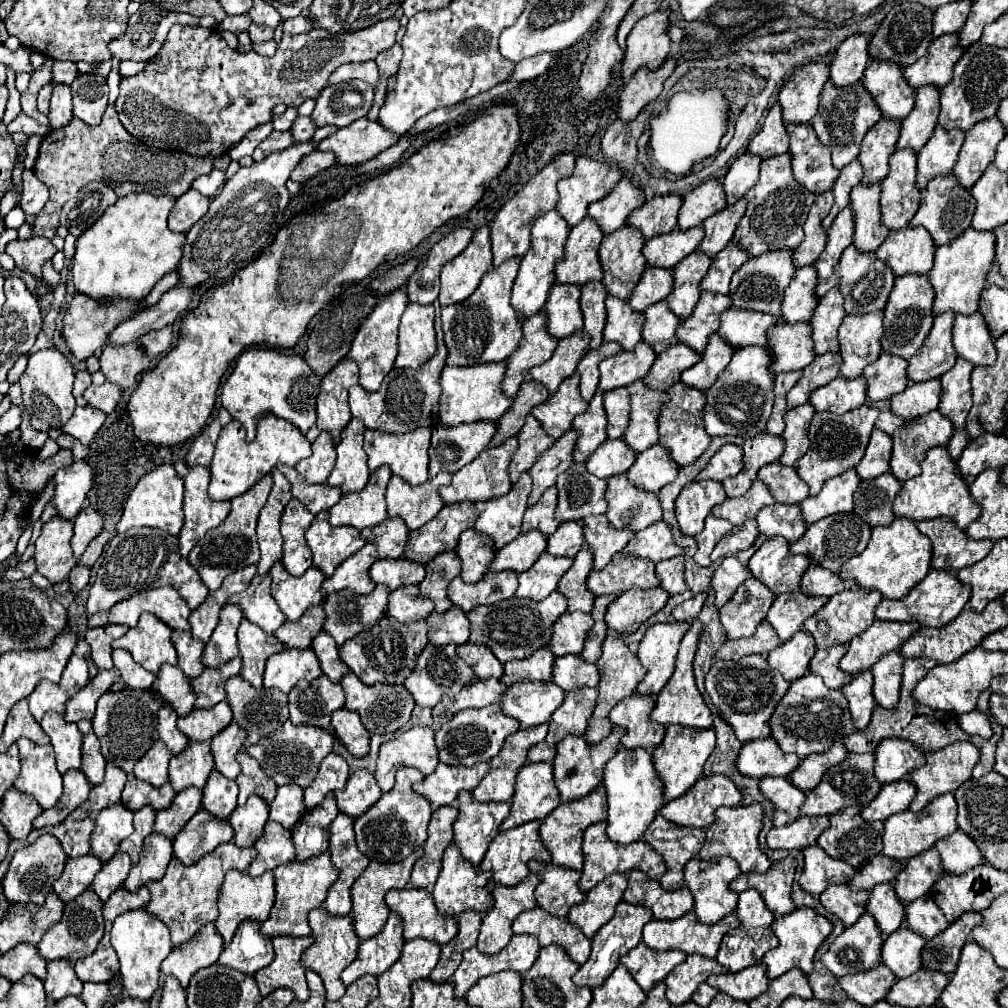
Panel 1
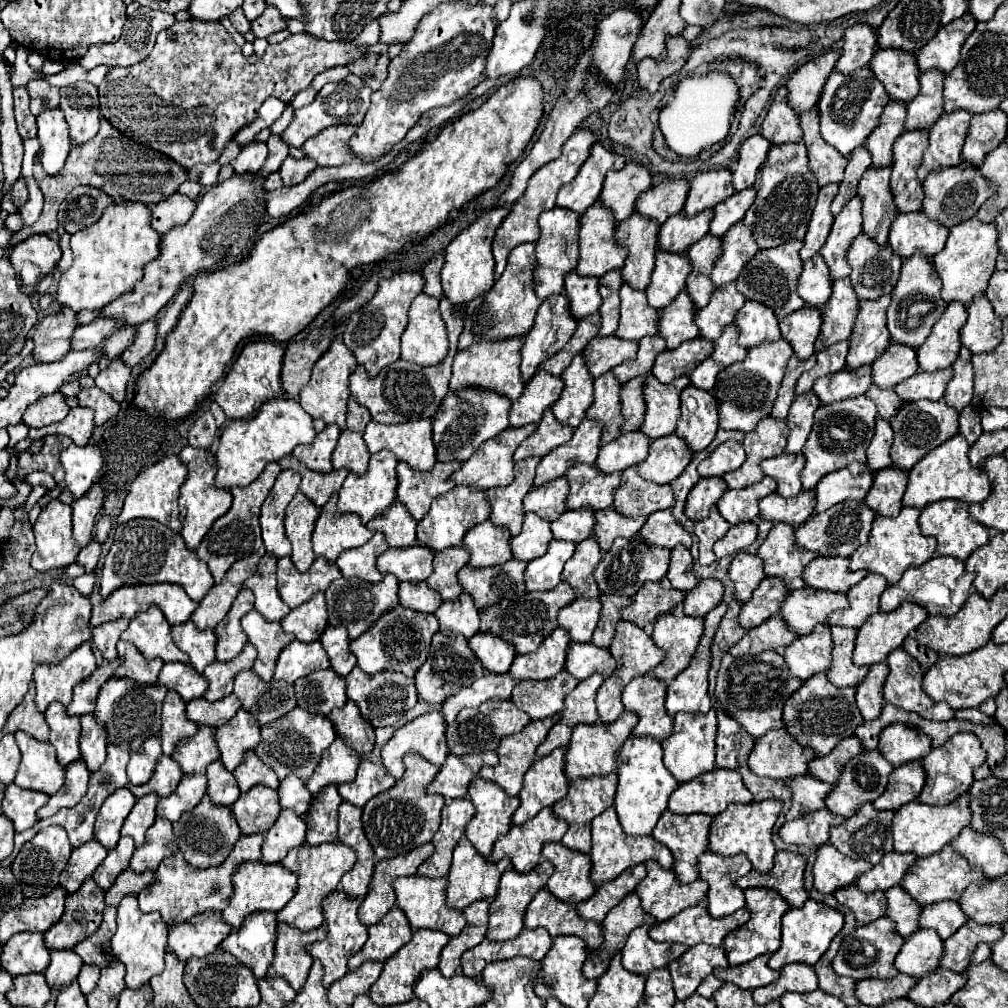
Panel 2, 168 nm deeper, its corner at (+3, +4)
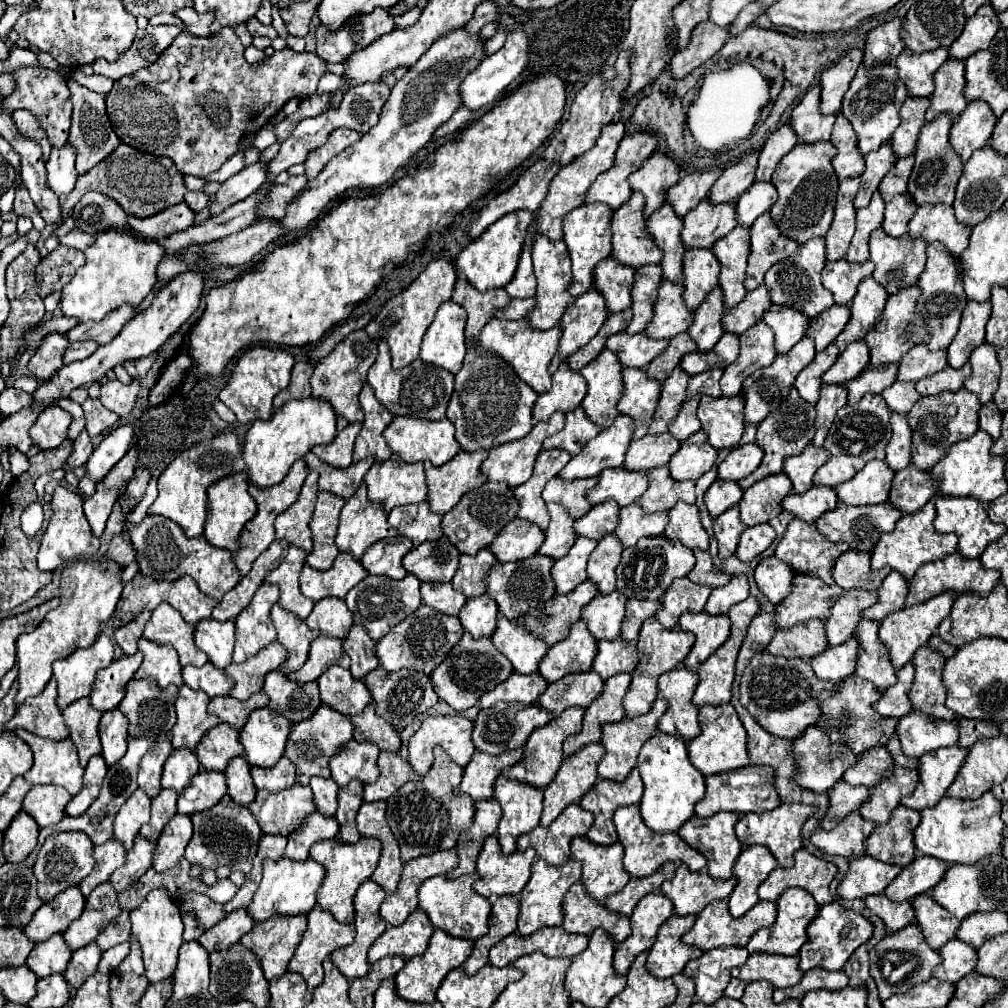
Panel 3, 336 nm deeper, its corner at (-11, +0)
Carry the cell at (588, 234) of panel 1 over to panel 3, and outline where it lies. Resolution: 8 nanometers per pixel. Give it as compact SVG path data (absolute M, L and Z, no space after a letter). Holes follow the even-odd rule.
M632 193L612 215L612 253L610 257L622 265L638 269L642 265L660 263L660 249L644 233L644 197Z

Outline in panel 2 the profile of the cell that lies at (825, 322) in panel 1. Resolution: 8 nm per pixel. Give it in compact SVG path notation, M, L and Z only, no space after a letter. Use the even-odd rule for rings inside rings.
M846 277L846 279L834 281L832 299L824 307L824 315L822 315L824 323L816 339L816 351L822 351L832 343L838 343L850 337L854 317L858 313L858 305L860 305L860 299L852 291L850 279Z

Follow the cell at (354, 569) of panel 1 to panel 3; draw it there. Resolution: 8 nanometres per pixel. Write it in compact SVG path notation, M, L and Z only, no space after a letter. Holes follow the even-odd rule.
M396 535L368 547L360 563L370 575L386 575L390 579L404 579L406 571L400 561L410 549L412 549L412 541L404 535Z

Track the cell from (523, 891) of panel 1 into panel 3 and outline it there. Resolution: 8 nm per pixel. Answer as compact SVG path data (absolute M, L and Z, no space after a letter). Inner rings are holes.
M538 859L532 865L532 877L526 883L526 887L520 893L520 917L518 917L518 933L522 937L532 935L534 931L542 929L542 927L556 927L562 921L562 909L560 909L560 901L564 897L564 893L568 891L570 885L574 885L576 881L580 881L580 861L570 859L568 863L560 865L560 867L550 867L546 861Z

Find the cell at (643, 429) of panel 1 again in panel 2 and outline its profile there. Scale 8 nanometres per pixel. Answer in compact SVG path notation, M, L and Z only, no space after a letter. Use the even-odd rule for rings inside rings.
M682 375L666 385L648 377L644 387L646 417L640 427L642 433L650 439L658 439L676 431L676 421L680 417L680 393L686 385L690 385L688 375Z

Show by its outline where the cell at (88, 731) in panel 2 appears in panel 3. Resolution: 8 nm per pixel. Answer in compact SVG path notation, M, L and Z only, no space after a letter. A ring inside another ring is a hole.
M118 709L106 711L100 717L98 733L100 733L102 757L104 757L106 765L114 765L118 759L124 757L126 737L128 737L126 729L128 729L128 721L122 717L122 713Z

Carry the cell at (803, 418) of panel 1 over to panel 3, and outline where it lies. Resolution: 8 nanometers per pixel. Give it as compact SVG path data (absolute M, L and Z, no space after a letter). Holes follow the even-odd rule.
M824 385L820 389L820 399L816 403L816 421L814 421L816 435L812 439L814 447L824 445L830 423L834 421L836 411L840 407L844 407L844 405L846 405L846 389L844 389L844 385Z

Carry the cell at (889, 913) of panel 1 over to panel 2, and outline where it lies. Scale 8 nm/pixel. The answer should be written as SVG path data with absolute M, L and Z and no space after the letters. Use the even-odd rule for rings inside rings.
M900 885L888 889L886 899L888 899L886 915L896 923L898 933L904 937L910 937L910 933L916 933L920 929L918 917L920 917L922 907Z

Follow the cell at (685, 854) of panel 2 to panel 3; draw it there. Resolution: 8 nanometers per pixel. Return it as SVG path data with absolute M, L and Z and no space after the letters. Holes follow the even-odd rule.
M716 813L712 817L690 817L678 831L678 835L692 847L692 849L698 849L700 853L704 853L704 857L708 859L706 863L706 873L710 877L716 877L716 879L730 879L732 877L732 865L736 861L736 857L740 855L742 851L742 845L740 841L736 839L734 835L734 825L738 821L738 815L736 813Z

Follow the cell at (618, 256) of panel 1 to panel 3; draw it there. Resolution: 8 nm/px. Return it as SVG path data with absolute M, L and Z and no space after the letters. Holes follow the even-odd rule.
M664 203L656 213L646 219L646 233L654 239L654 243L662 251L662 281L680 283L682 281L682 255L684 245L680 241L682 219L674 213L674 209Z

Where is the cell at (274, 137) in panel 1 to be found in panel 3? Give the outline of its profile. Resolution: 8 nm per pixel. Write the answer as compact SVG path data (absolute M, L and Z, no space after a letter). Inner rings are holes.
M256 161L252 165L246 165L236 175L232 175L228 181L224 181L220 191L214 195L214 201L210 201L210 215L220 215L226 207L258 191L260 185L266 181L266 171L268 171L268 163Z

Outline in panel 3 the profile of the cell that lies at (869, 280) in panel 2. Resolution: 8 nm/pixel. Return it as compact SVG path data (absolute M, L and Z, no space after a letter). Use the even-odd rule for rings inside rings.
M876 229L870 235L870 261L874 263L872 277L890 293L898 293L900 289L906 289L910 285L916 285L920 273L924 271L926 263L926 243L920 239L912 239L910 235L904 235L900 239L888 237L882 229Z

